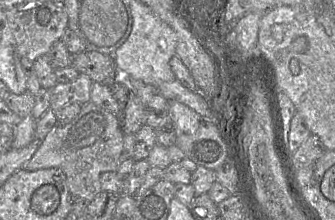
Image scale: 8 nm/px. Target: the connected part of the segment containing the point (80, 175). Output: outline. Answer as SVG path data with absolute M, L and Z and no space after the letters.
M87 102L81 106L79 114L71 122L55 125L49 131L37 151L21 169L60 169L66 176L71 195L91 202L102 191L102 173L117 172L123 145L124 133L118 117L92 102Z

